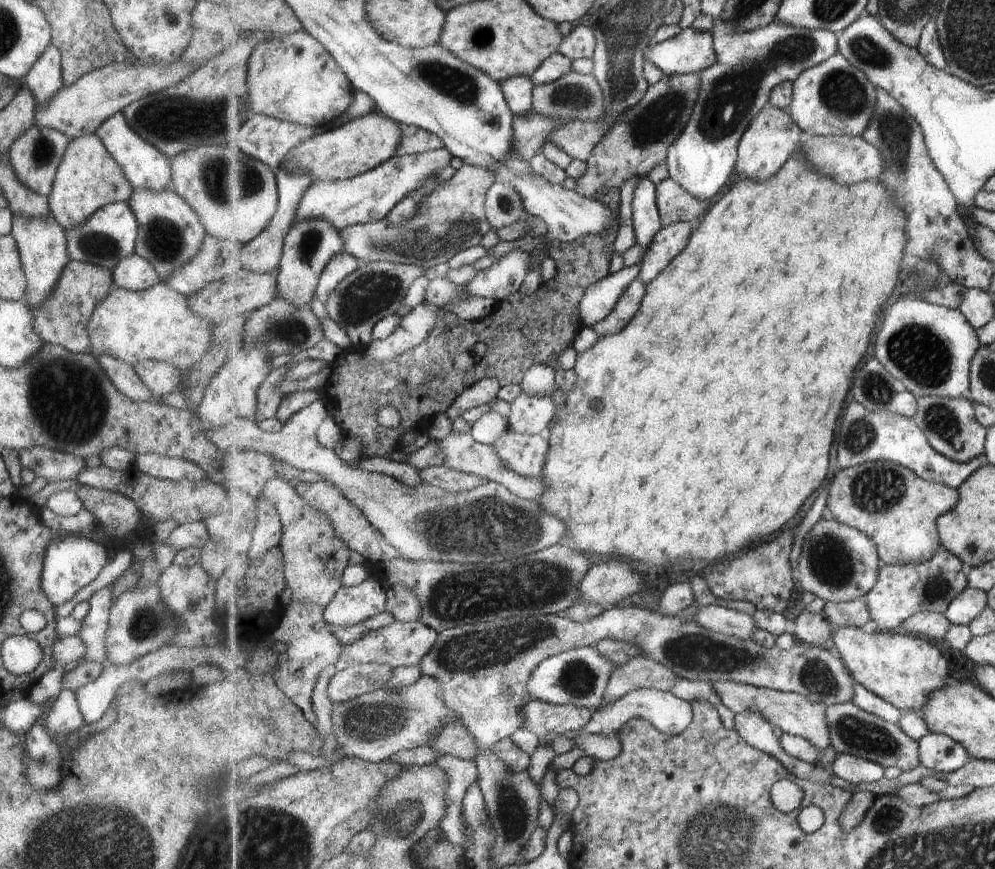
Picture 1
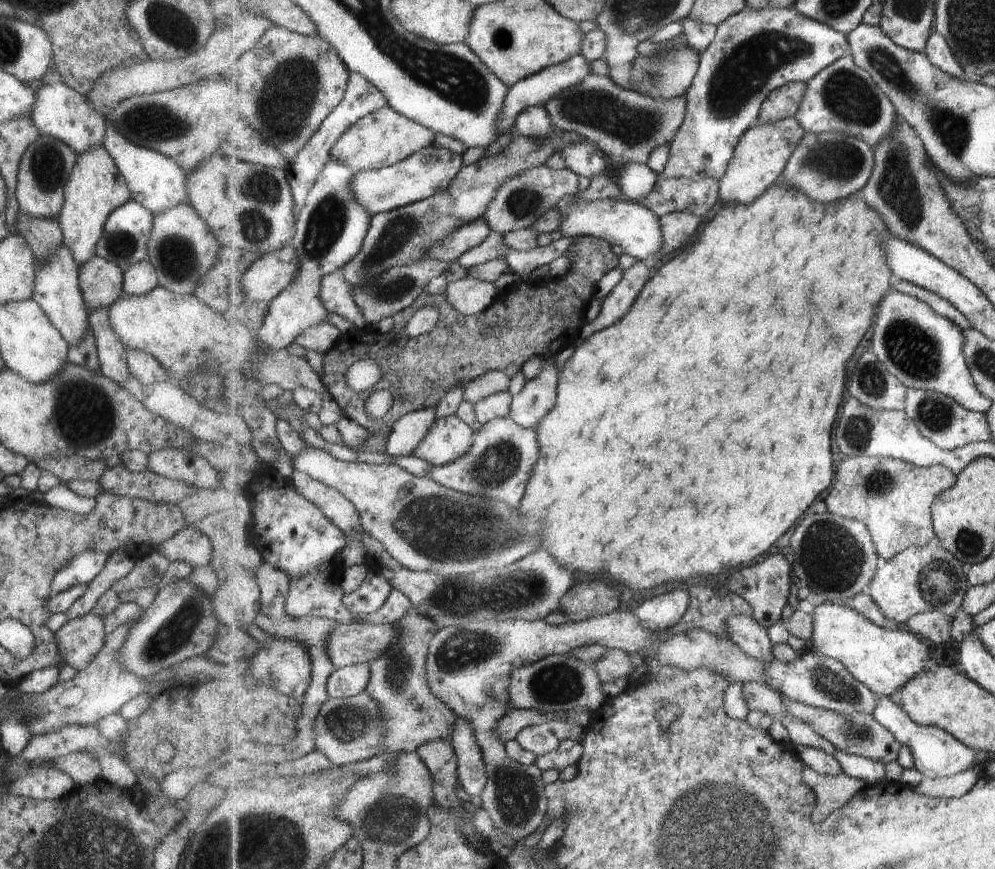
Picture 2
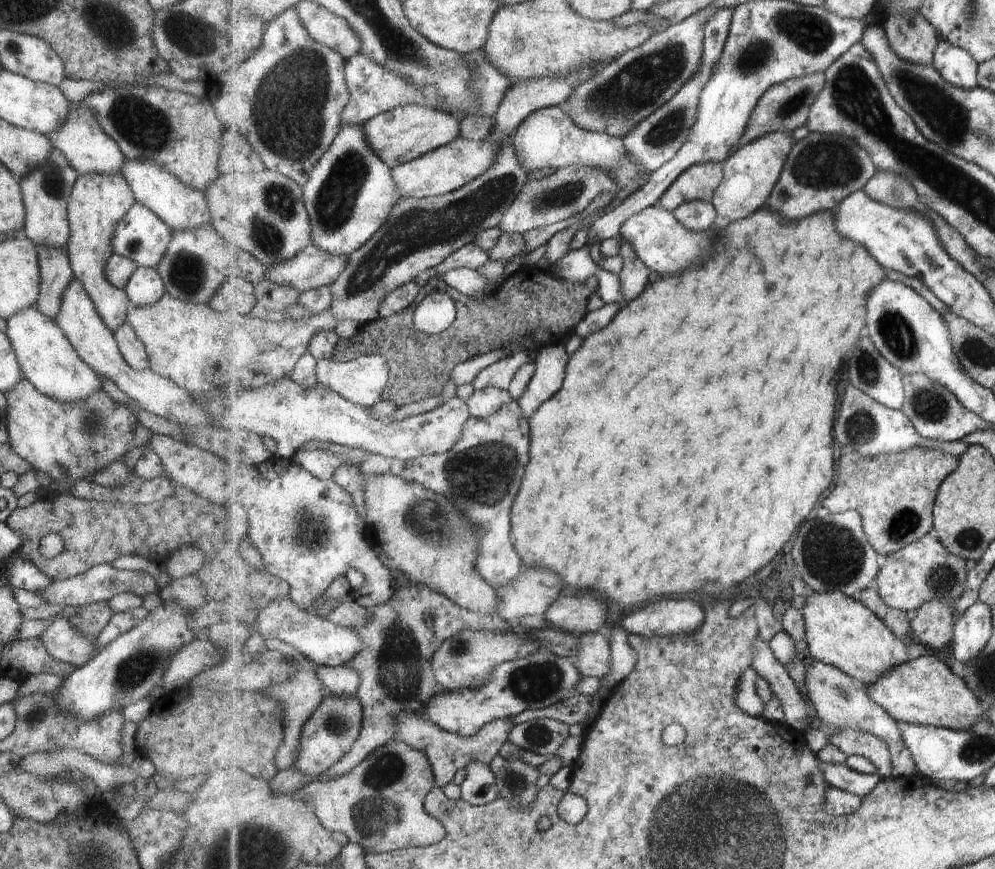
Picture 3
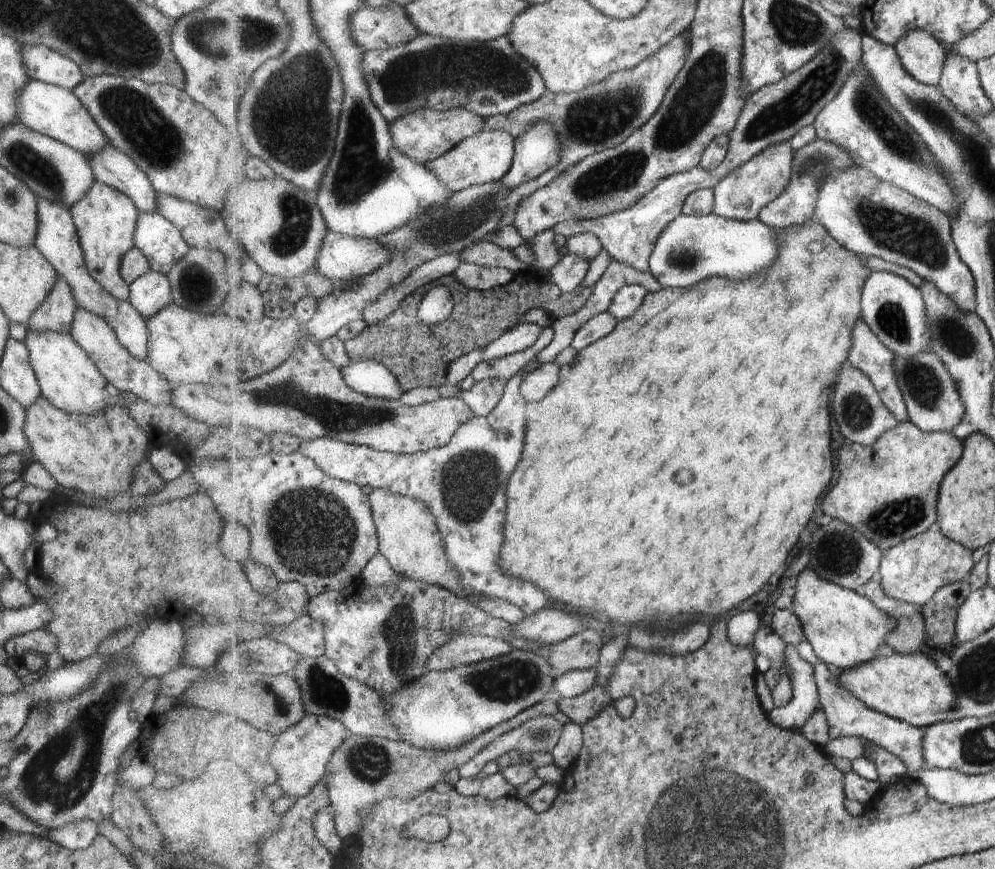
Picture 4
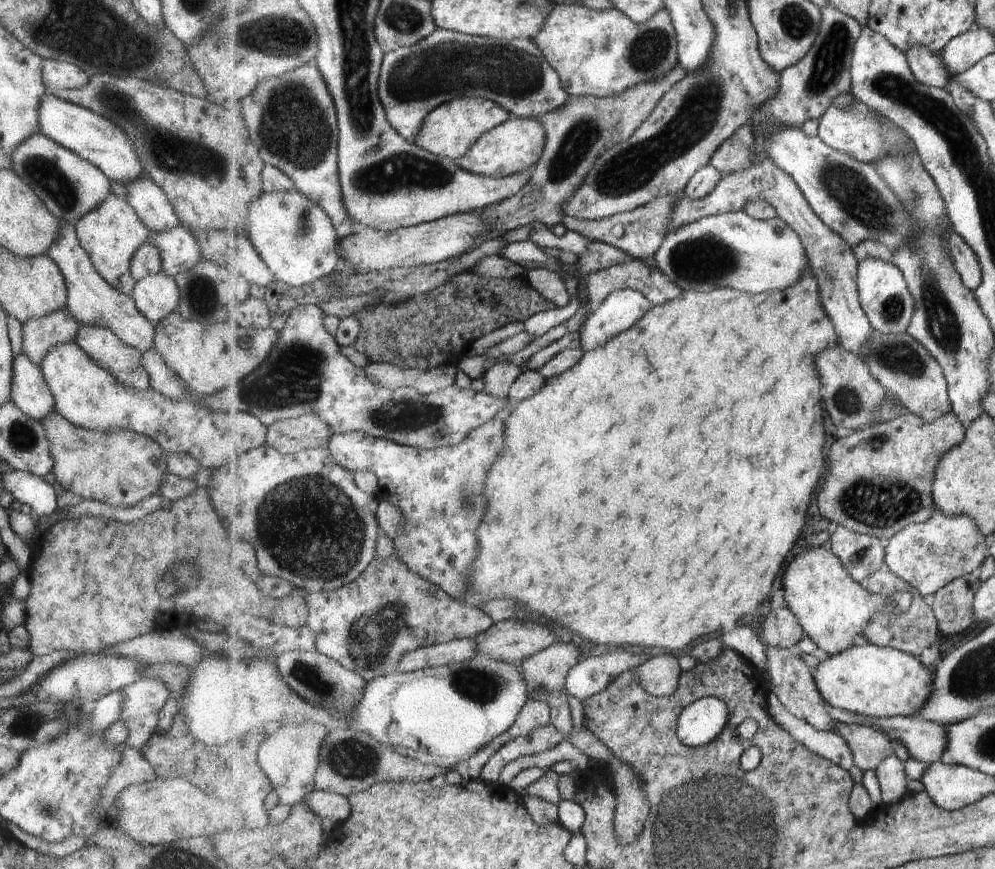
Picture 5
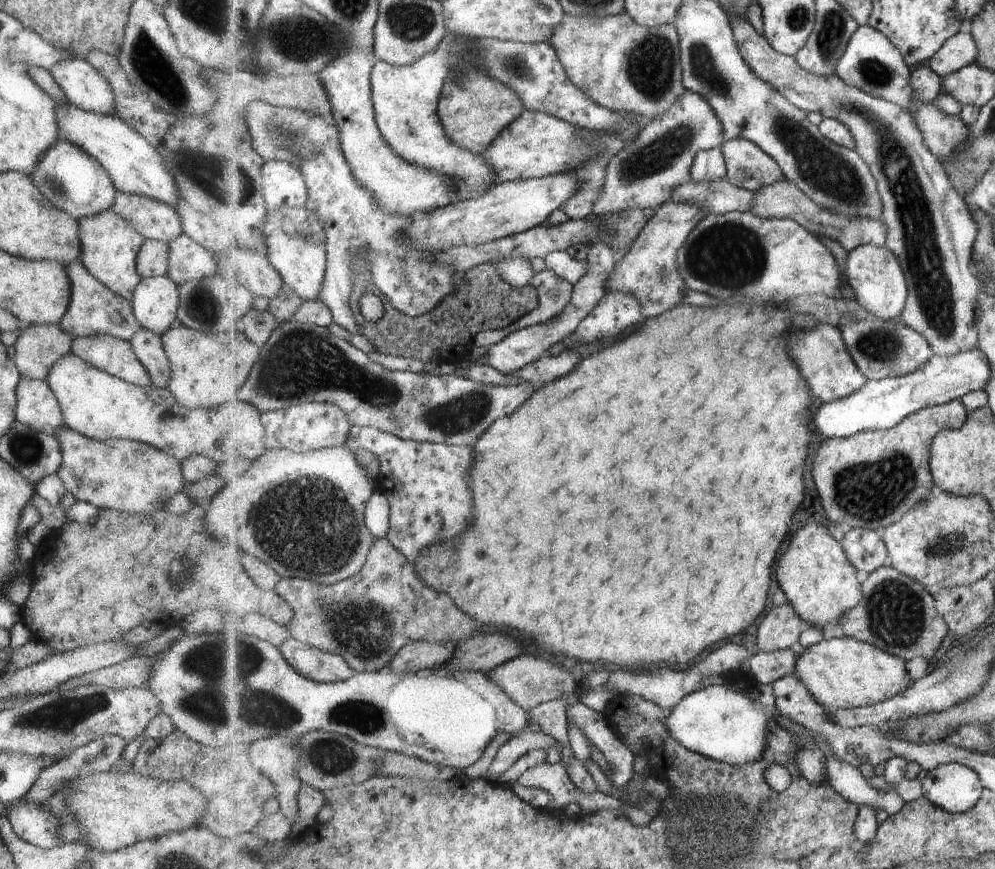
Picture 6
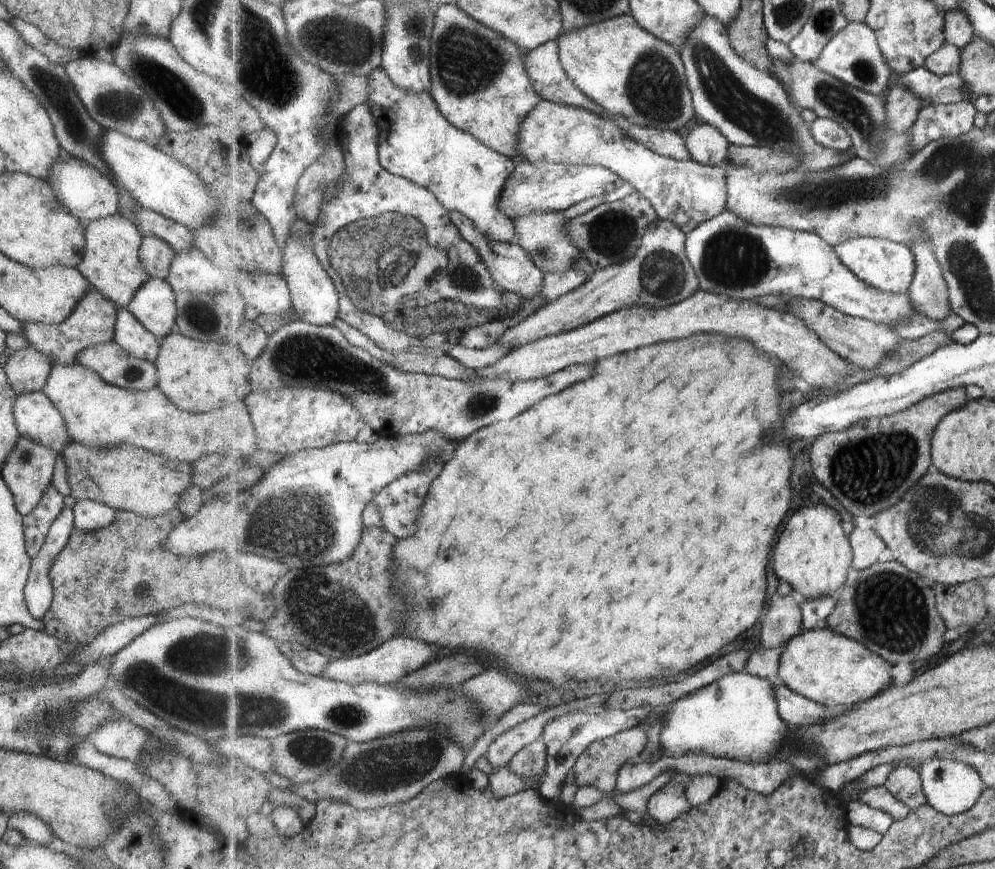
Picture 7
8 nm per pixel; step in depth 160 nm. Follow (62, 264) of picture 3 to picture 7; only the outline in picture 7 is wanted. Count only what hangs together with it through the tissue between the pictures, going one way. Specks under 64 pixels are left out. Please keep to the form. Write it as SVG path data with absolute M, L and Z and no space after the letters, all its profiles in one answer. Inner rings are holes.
M32 345L15 350L3 366L7 384L15 397L25 392L41 391L50 368L47 356Z

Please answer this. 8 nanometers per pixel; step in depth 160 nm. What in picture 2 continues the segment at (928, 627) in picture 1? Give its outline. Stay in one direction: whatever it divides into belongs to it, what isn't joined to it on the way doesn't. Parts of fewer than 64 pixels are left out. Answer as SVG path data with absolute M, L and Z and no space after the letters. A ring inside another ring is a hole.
M927 611L910 618L906 628L913 634L919 634L933 642L934 646L953 642L953 618L943 611Z

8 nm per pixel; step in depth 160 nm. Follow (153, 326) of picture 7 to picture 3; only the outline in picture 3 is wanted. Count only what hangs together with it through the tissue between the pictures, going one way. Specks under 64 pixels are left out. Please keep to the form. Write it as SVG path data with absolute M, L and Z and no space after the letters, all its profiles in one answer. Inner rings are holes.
M137 267L128 278L124 291L132 306L149 306L161 298L164 286L155 268Z

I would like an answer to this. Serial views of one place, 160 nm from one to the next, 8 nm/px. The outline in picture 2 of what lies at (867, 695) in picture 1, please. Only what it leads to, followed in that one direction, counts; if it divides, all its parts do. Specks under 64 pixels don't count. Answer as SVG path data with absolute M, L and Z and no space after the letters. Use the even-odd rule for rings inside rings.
M879 698L873 716L882 725L893 729L899 740L910 748L913 758L916 760L917 769L926 777L940 779L975 768L972 766L975 758L977 758L977 754L975 754L977 750L963 744L958 738L955 738L955 735L949 734L942 728L924 727L916 723L894 698Z

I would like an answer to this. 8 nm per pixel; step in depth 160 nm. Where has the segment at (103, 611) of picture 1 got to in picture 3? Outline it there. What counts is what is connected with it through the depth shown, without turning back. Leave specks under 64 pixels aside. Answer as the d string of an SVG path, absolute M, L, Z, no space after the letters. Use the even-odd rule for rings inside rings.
M65 617L49 621L39 640L51 658L69 663L73 668L84 665L95 651L95 635L82 635Z

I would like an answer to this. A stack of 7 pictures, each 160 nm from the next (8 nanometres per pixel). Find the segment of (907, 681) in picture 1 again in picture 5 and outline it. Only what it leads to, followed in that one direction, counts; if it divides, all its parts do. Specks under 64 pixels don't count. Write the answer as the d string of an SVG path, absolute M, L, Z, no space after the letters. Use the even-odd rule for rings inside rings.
M825 546L811 548L809 552L797 554L789 560L785 576L783 576L783 595L788 607L795 613L801 626L809 637L813 639L827 654L838 655L850 649L859 634L866 632L867 625L874 621L882 611L888 611L891 615L902 615L911 606L911 597L907 593L887 595L875 595L867 588L863 588L848 572L841 559Z

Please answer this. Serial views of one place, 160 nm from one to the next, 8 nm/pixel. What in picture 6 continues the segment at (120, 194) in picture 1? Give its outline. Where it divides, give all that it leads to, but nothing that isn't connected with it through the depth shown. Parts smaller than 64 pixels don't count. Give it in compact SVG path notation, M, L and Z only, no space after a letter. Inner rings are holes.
M108 209L95 216L77 219L79 242L81 242L80 262L83 268L107 290L131 301L135 286L142 280L135 269L135 258L143 243L143 238L123 220Z

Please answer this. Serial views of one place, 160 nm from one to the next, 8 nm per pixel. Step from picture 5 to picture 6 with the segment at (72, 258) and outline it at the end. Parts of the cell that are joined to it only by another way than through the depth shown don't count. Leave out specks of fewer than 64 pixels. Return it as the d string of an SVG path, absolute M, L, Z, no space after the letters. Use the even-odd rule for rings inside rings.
M73 260L64 266L69 281L71 282L71 294L67 311L57 324L59 330L67 332L73 338L87 338L87 336L109 335L129 341L131 334L140 328L135 320L130 302L113 294L102 286L81 264L80 260Z

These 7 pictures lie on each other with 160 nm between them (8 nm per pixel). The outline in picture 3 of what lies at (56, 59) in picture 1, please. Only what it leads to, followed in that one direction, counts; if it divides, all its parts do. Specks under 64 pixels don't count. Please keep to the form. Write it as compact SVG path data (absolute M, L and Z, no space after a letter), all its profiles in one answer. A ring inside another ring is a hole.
M73 103L63 122L58 127L44 134L52 146L60 150L68 160L69 166L79 175L89 173L120 173L124 156L115 141L100 128L97 119L85 105Z

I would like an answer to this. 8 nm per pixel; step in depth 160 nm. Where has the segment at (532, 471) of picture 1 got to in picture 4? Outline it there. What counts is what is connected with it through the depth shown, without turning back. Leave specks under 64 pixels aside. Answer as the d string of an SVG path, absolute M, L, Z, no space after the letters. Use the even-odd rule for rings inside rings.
M533 360L521 372L508 382L505 394L499 406L485 417L475 417L463 424L454 438L446 446L433 448L416 454L398 454L397 452L381 451L359 444L349 444L339 438L317 438L303 442L298 452L307 458L313 458L320 468L330 476L348 481L359 486L368 485L372 489L391 490L399 496L409 496L415 500L426 502L432 513L436 516L436 523L442 532L446 544L446 555L450 563L458 570L462 585L470 597L473 593L484 597L493 597L515 603L521 607L525 614L534 615L547 606L547 596L535 584L510 575L500 565L501 548L505 542L505 516L507 516L507 484L511 474L515 472L517 464L521 462L523 448L525 448L525 432L527 432L527 400L520 390L525 374L532 373L536 368L542 367L541 362Z

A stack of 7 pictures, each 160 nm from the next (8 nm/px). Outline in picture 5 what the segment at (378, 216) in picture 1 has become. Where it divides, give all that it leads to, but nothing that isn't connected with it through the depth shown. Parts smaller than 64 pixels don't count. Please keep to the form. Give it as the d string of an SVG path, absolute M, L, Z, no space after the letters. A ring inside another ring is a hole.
M515 117L486 132L465 156L455 159L455 164L467 172L484 177L501 178L517 173L531 173L543 156L546 130L535 119Z

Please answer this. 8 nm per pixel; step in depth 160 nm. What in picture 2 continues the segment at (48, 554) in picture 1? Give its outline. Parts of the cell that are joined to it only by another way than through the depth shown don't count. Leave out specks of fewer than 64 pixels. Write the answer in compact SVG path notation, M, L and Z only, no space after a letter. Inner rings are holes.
M83 551L70 558L50 582L50 594L67 590L78 584L87 584L103 568L108 555L101 551Z

